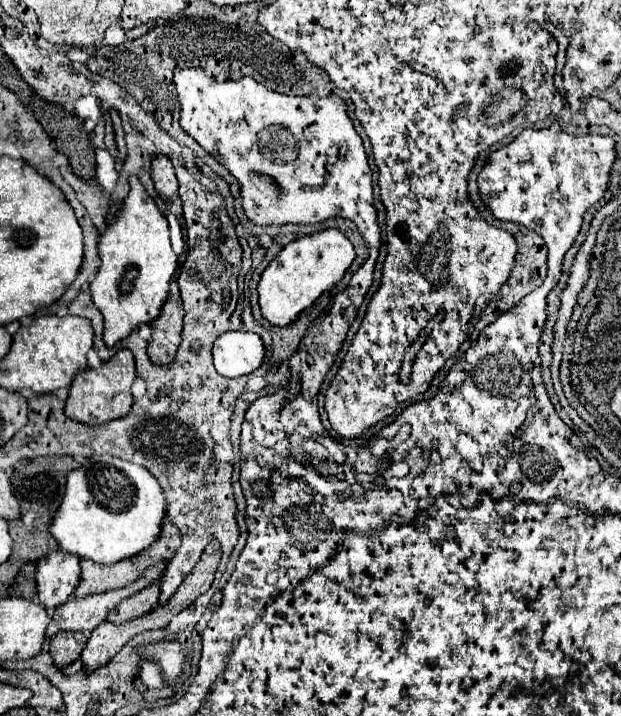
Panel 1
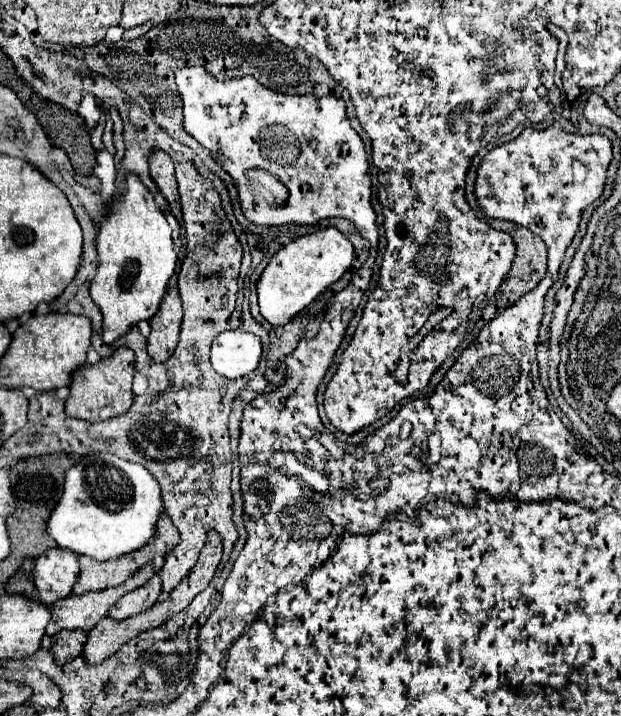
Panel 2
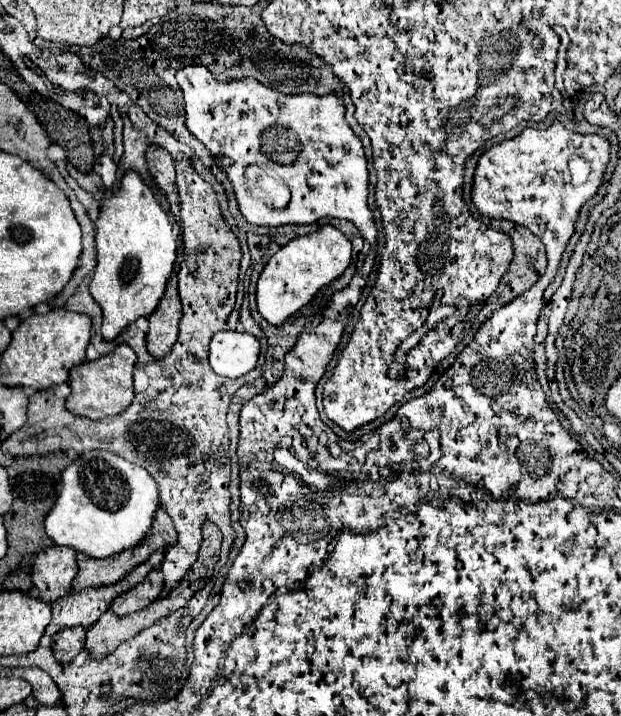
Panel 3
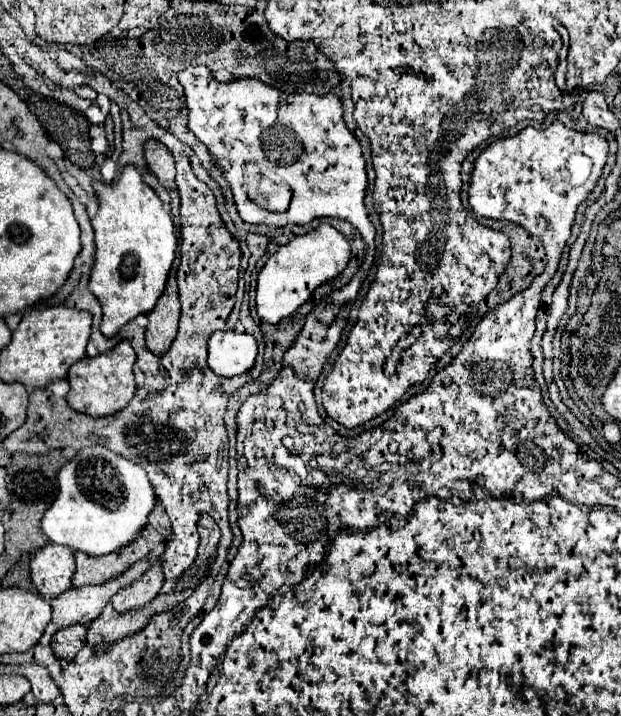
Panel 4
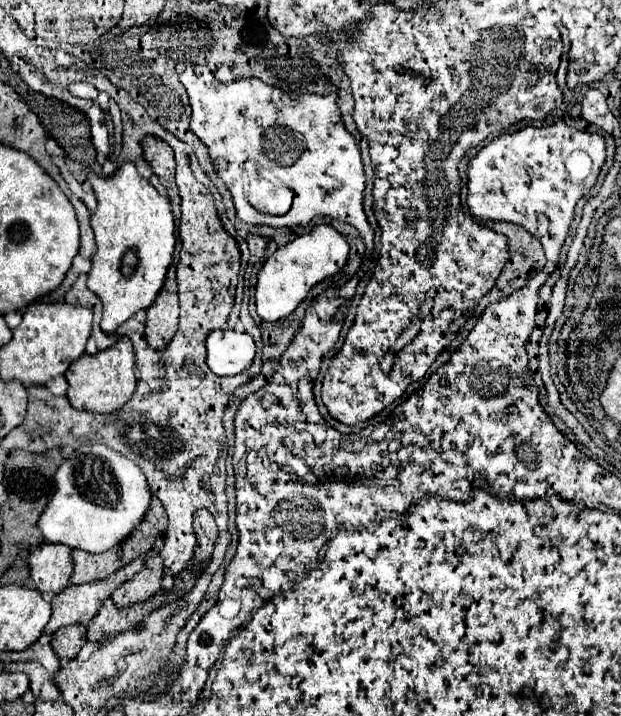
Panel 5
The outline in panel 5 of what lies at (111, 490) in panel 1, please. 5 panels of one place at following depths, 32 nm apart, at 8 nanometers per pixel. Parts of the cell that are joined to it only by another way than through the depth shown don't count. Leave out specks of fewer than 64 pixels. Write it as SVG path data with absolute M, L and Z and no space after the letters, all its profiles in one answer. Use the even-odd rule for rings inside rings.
M84 444L76 448L56 470L54 482L56 492L38 520L44 538L92 554L110 550L128 538L150 508L150 488L142 470L104 444Z

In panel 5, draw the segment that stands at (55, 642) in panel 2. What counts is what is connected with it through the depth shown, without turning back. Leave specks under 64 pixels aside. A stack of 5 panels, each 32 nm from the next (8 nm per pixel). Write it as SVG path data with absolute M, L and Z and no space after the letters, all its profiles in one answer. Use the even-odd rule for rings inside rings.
M72 624L68 628L60 628L52 634L52 650L58 658L76 658L80 648L86 644L86 628L82 624Z

